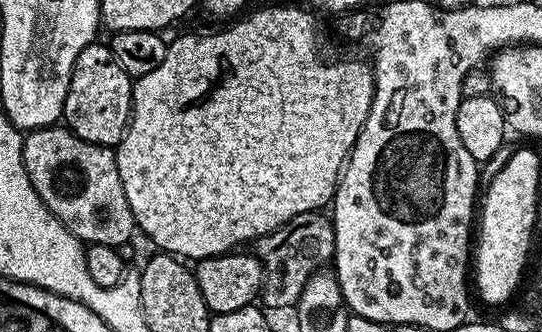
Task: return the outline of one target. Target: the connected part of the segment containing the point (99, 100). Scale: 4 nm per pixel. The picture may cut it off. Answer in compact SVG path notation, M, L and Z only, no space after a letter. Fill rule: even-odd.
M95 41L87 45L76 57L68 81L68 97L64 97L62 119L76 137L92 145L117 148L130 126L132 105L132 77L120 69L116 57L112 57L105 42Z

